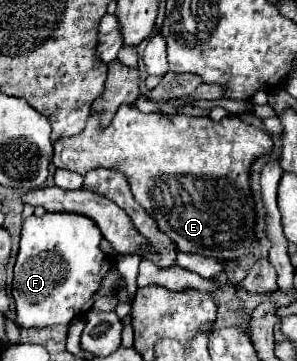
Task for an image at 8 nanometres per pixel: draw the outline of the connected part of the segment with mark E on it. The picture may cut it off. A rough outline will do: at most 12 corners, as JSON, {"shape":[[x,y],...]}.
{"shape":[[144,114],[54,142],[110,168],[184,252],[252,252],[250,164],[270,136],[228,114]]}

